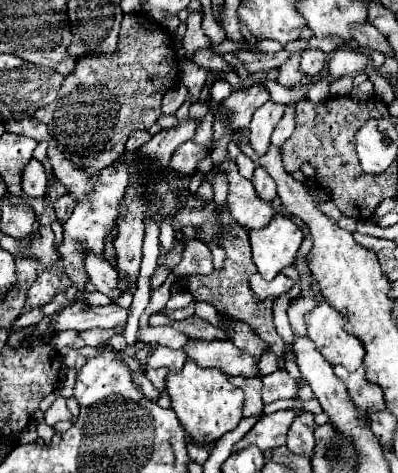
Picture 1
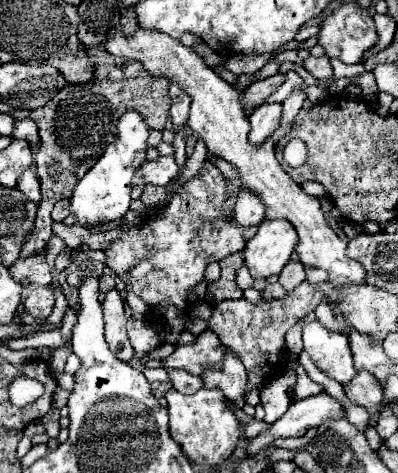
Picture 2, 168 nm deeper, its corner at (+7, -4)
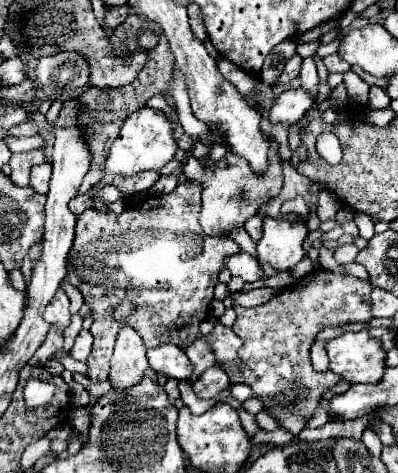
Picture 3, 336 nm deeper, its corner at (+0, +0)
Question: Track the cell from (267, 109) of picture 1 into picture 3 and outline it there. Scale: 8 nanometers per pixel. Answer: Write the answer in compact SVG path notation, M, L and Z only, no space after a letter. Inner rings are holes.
M301 88L287 90L273 102L273 106L269 110L269 120L273 124L279 124L279 122L295 124L299 118L303 118L307 108L313 106L313 102L315 102L315 98L307 96L307 92L303 92Z

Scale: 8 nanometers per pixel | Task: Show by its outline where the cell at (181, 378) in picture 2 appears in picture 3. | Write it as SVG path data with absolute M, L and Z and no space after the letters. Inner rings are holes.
M213 366L213 368L207 368L195 382L193 382L193 392L199 396L199 398L213 398L217 396L221 390L229 388L231 382L229 382L229 376L219 368L219 366Z

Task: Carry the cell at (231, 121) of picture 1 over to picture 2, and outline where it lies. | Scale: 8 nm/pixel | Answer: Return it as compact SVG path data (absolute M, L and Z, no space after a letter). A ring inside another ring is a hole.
M276 74L276 76L270 76L270 78L264 78L264 80L258 80L258 82L250 84L242 94L244 108L260 106L284 80L286 80L284 74Z

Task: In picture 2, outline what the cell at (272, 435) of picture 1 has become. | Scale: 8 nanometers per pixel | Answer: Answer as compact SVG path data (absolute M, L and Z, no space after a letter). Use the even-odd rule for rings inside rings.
M326 392L304 400L294 400L288 412L278 422L274 422L270 430L262 432L258 438L248 442L248 454L254 456L260 450L266 450L268 444L272 444L276 438L304 436L308 428L318 428L326 420L340 420L344 416L344 406Z

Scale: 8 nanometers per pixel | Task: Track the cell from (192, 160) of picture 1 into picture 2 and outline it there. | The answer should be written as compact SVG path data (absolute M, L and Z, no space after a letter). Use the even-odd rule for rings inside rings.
M160 156L156 162L148 160L132 178L132 186L164 186L178 172L178 164L174 156Z

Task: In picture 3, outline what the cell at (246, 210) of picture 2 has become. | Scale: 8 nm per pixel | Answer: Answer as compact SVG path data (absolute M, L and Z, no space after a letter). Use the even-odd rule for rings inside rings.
M255 214L255 216L251 216L247 222L245 222L245 230L249 232L249 236L257 242L259 238L261 238L261 234L263 234L263 224L261 224L261 216L259 214Z

